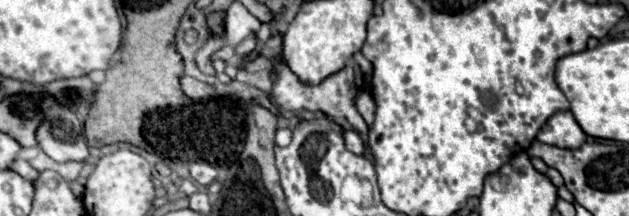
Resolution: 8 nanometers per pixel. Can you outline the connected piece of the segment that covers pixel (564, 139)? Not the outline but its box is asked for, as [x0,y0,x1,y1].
[536,112,586,148]

